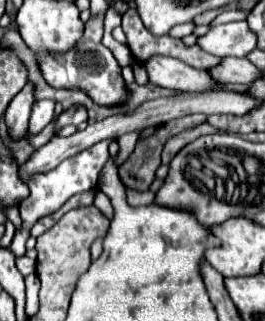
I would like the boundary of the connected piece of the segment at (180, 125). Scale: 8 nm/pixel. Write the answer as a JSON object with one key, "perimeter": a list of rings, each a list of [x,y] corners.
{"perimeter":[[[189,114],[187,118],[179,118],[175,122],[163,124],[151,138],[139,140],[133,154],[119,166],[119,178],[127,190],[149,190],[155,180],[155,172],[161,164],[161,150],[169,138],[175,134],[195,128],[207,122],[207,114]]]}

